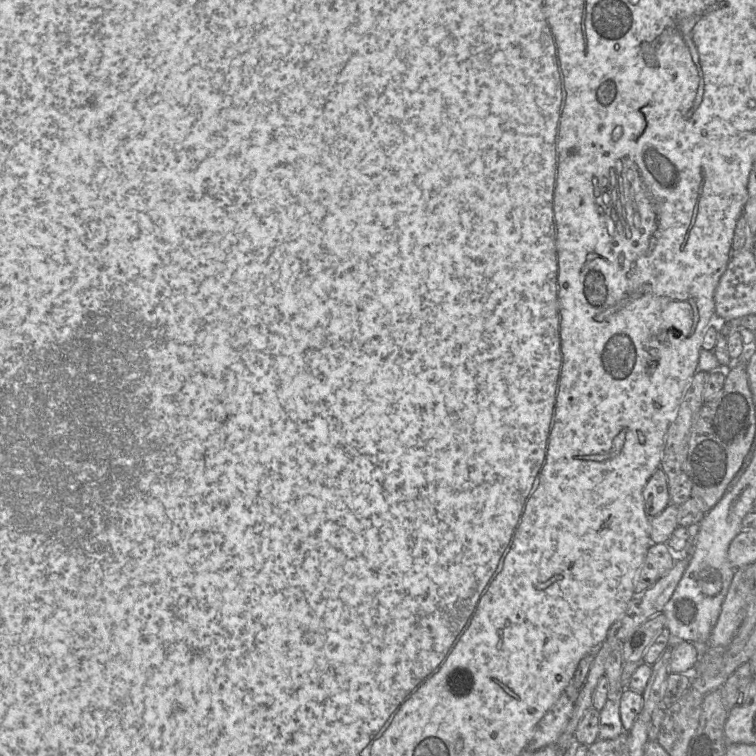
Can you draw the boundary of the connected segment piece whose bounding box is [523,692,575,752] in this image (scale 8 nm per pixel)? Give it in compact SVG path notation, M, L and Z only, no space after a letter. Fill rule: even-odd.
M563 692L537 723L523 752L538 751L548 745L557 746L557 741L563 734L573 712L574 702L566 692Z

